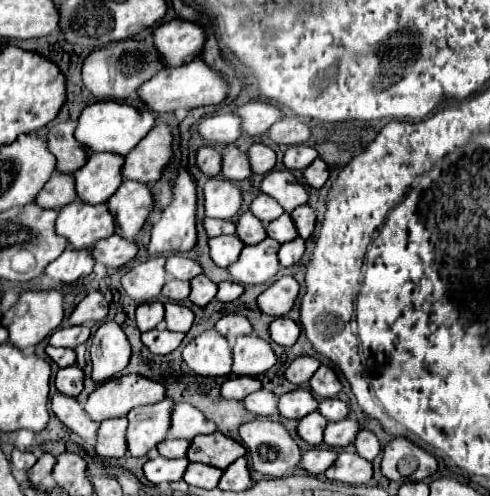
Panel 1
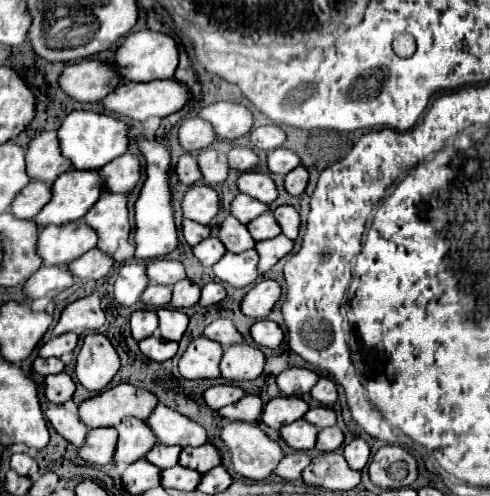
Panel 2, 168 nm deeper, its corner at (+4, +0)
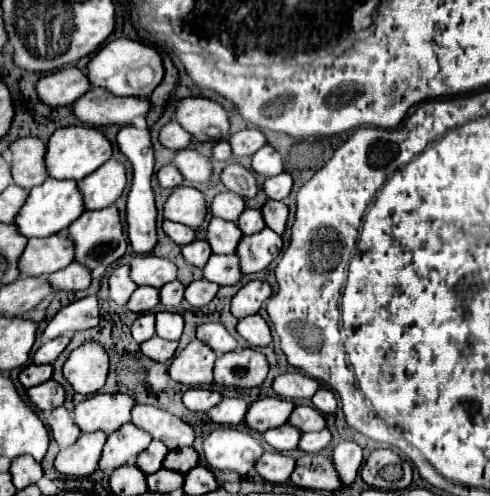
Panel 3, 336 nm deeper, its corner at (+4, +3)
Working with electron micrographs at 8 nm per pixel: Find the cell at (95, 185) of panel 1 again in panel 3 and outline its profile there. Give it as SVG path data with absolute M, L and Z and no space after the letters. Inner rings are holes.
M47 179L45 183L33 187L19 209L15 217L17 231L25 235L27 239L31 237L49 237L55 235L63 229L67 229L79 215L83 213L83 197L77 189L75 181L57 181L57 179Z

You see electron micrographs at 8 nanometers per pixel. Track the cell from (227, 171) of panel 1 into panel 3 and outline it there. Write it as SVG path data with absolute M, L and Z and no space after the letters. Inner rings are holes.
M195 149L177 151L173 163L179 169L179 173L183 175L183 179L189 183L203 183L211 175L211 161L205 159L203 155L199 155Z

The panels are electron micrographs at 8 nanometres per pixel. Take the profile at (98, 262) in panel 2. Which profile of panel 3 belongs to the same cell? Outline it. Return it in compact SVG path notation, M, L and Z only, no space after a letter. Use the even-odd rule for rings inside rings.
M71 263L69 267L55 271L47 277L53 291L81 291L91 283L91 271L79 263Z

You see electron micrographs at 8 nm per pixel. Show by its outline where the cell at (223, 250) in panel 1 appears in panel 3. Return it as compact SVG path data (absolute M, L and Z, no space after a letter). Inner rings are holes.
M195 239L189 245L181 247L181 255L185 257L187 263L191 263L191 265L195 265L195 267L201 269L207 263L207 259L211 257L211 247L209 247L207 241Z

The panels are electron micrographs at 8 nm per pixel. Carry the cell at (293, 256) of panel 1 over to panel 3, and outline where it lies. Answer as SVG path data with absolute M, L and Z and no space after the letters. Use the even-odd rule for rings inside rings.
M267 227L259 233L245 235L235 251L235 255L239 255L239 265L243 275L263 271L281 253L281 247L283 247L281 235L277 235Z

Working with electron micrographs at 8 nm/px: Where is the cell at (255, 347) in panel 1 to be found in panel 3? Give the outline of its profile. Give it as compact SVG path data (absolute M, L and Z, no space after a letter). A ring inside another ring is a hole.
M243 347L221 355L215 361L215 385L253 389L263 385L269 371L269 363L263 353Z

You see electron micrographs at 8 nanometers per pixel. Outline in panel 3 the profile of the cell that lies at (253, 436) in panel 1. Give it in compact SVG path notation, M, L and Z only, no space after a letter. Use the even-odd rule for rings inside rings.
M215 429L203 441L203 451L211 469L229 469L241 475L249 473L263 455L263 447L247 431Z

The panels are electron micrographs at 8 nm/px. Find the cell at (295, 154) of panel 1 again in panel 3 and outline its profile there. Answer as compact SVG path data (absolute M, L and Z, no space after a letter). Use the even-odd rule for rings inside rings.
M263 145L263 149L259 149L251 157L251 167L255 173L259 173L263 177L273 177L273 175L283 173L281 155L271 145Z

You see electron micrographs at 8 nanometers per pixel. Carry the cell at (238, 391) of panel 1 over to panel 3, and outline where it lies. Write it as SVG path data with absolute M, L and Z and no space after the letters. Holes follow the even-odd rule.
M191 387L183 393L183 403L189 411L209 411L221 401L221 395L211 389L201 389L201 387Z

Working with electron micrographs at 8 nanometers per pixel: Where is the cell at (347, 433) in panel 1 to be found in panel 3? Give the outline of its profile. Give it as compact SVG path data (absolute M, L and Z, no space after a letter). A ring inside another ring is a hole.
M327 429L317 433L303 433L297 449L305 453L317 453L317 451L323 451L329 445L329 441L331 441L331 433Z

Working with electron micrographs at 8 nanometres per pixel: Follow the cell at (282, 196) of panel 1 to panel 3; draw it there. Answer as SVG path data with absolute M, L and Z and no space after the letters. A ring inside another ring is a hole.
M229 163L223 171L221 171L221 183L229 189L229 191L233 191L233 193L237 193L237 195L241 195L241 197L255 197L257 195L257 191L259 191L259 187L257 187L257 183L255 183L255 175L249 171L249 169L245 169L245 167L241 167L239 163Z

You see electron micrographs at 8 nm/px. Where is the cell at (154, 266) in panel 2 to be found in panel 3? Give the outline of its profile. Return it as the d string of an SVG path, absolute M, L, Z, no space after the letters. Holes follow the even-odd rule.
M135 255L129 267L131 267L131 279L137 285L149 285L159 289L177 277L175 263L155 255Z

